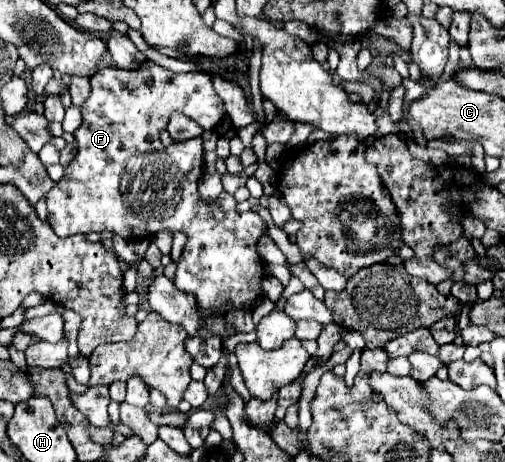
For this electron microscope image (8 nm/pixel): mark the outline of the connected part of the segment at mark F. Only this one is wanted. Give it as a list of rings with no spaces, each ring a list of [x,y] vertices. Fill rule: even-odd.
[[[148,62],[138,72],[120,70],[120,68],[104,68],[90,78],[90,96],[82,106],[82,124],[74,132],[78,142],[78,152],[70,166],[66,168],[66,176],[52,186],[46,194],[48,200],[48,222],[60,238],[74,234],[90,234],[90,232],[116,232],[122,238],[146,238],[162,230],[184,232],[188,236],[184,244],[184,252],[178,260],[178,266],[184,264],[184,292],[194,294],[202,312],[212,312],[214,308],[224,312],[224,302],[232,300],[234,306],[252,308],[254,300],[262,294],[260,282],[264,278],[264,262],[256,252],[256,242],[264,232],[266,224],[256,212],[238,212],[236,200],[232,194],[222,192],[218,198],[202,200],[198,194],[198,178],[202,174],[204,146],[202,140],[182,142],[164,146],[160,142],[160,132],[166,129],[168,116],[172,112],[182,112],[194,122],[198,122],[204,130],[212,130],[222,120],[224,102],[212,88],[212,78],[204,72],[186,72],[174,74],[164,70],[152,62]],[[154,76],[152,86],[144,86],[144,78]],[[220,208],[224,218],[218,222],[214,218],[214,210]]]

